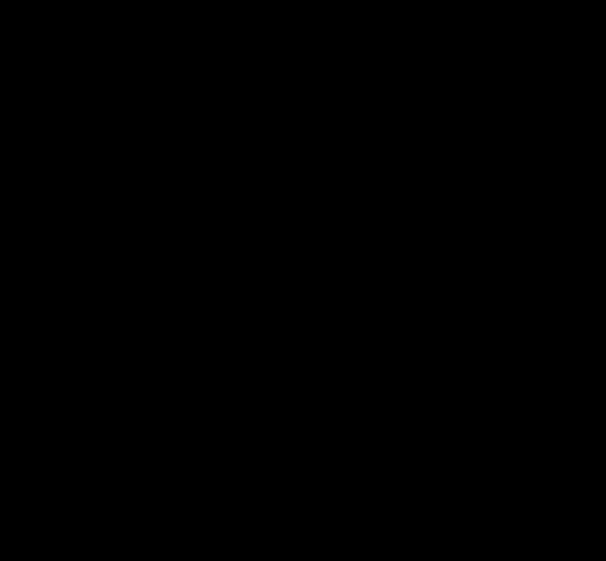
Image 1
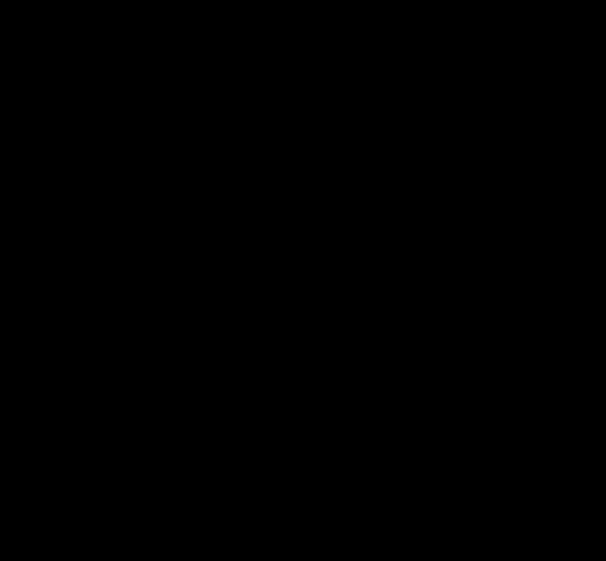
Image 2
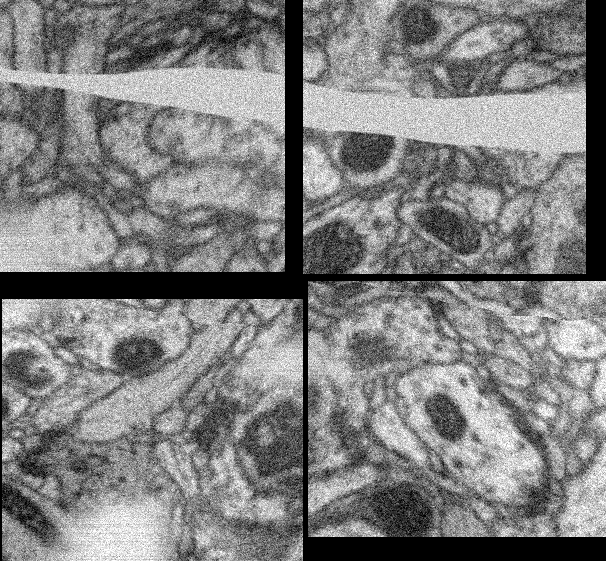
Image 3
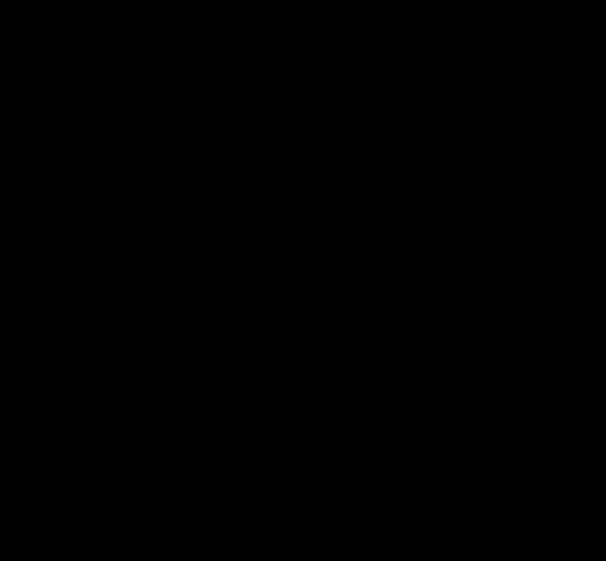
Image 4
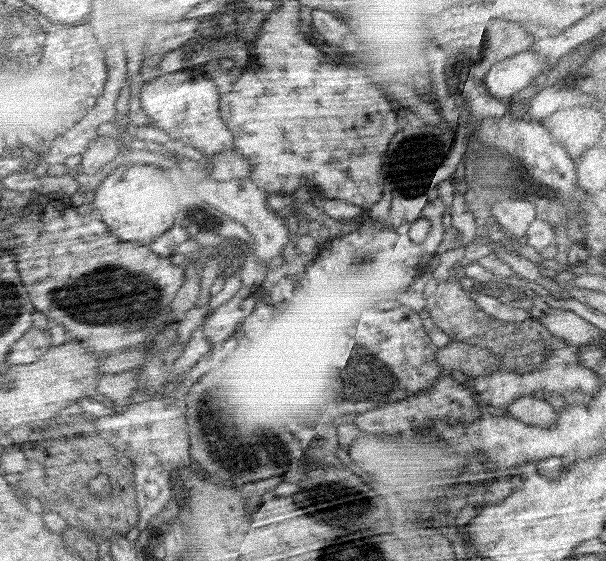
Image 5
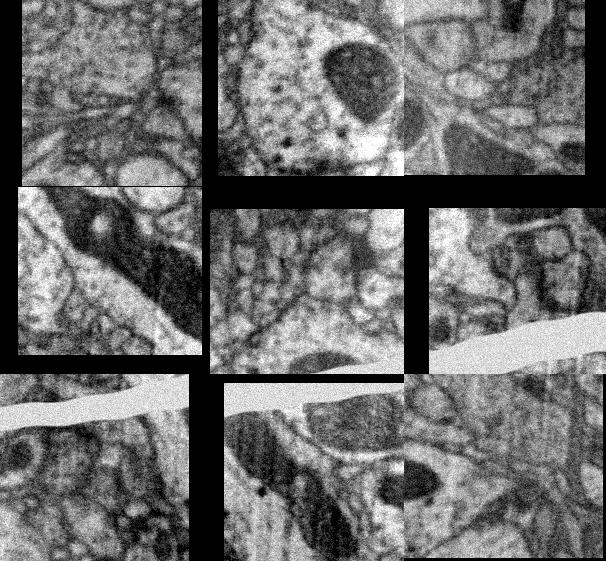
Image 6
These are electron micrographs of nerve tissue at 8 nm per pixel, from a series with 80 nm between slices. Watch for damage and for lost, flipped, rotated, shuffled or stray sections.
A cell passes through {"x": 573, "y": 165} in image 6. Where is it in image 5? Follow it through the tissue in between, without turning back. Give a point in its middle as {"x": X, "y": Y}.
{"x": 581, "y": 130}

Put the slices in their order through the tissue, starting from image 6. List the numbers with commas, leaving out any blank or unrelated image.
6, 5, 3

